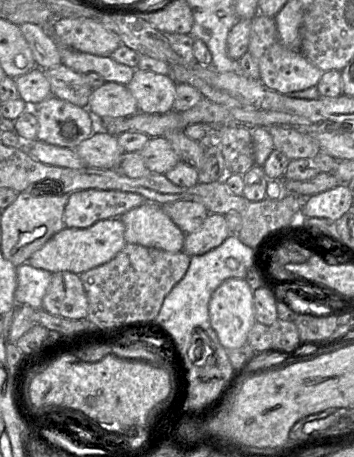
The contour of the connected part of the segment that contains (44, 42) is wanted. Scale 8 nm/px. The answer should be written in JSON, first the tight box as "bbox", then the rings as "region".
{"bbox":[19,23,61,69],"region":[[[24,23],[19,26],[36,62],[36,67],[49,69],[61,64],[58,43],[42,26]]]}

